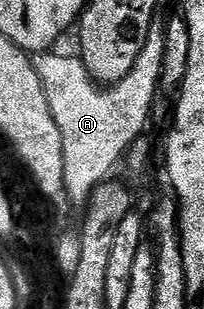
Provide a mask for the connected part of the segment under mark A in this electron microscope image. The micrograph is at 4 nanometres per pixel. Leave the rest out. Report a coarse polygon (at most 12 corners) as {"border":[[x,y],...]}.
{"border":[[166,18],[121,82],[80,56],[33,58],[63,135],[69,203],[84,208],[144,136]]}

